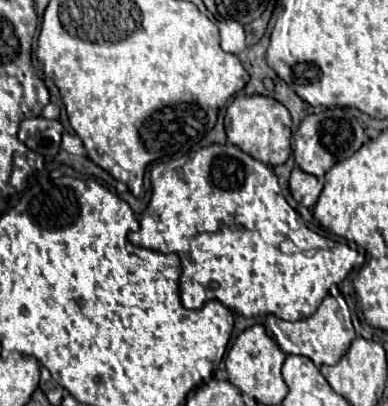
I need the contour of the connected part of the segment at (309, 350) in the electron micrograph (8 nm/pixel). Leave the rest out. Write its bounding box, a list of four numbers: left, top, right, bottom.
[264,294,357,366]

